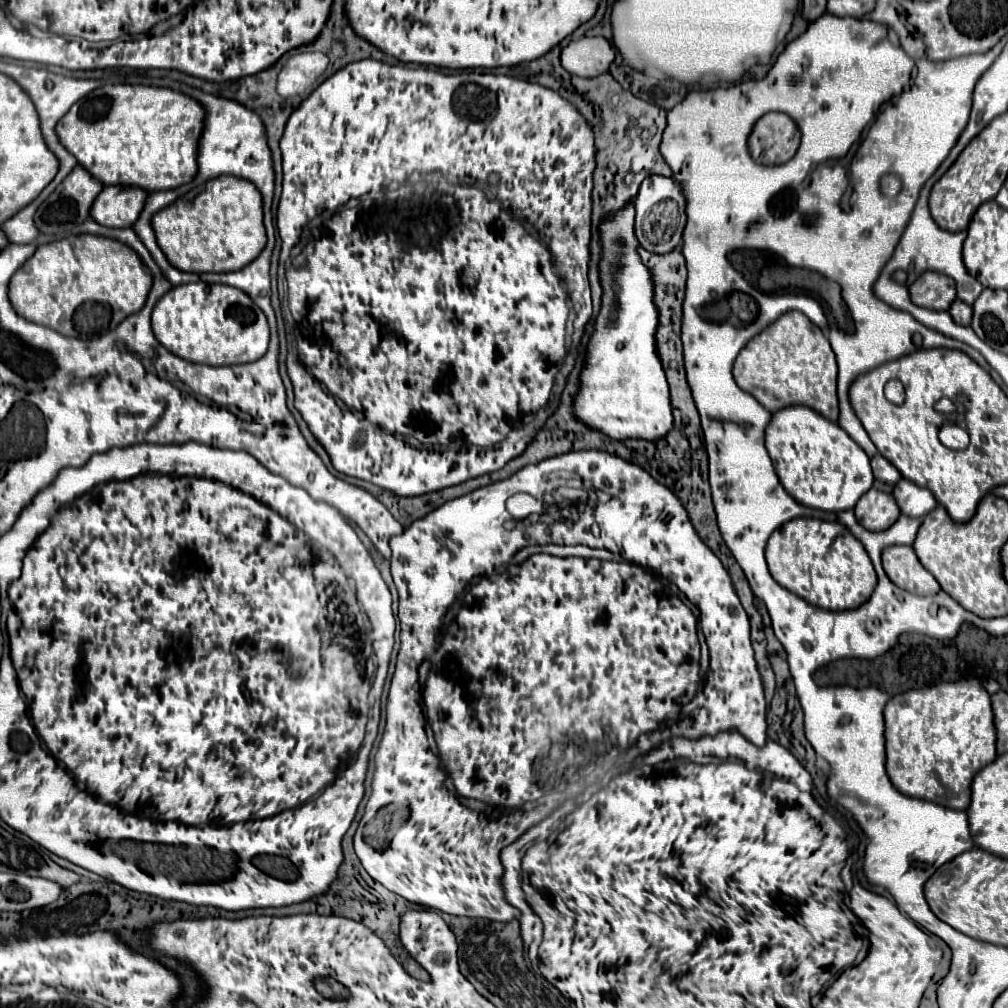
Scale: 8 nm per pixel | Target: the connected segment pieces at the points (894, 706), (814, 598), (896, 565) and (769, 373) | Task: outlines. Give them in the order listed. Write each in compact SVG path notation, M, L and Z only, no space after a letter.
M959 679L899 693L885 705L885 739L887 773L903 795L951 809L967 809L975 773L997 757L991 695L977 679Z
M799 517L779 527L765 549L771 577L787 591L829 611L861 607L873 593L877 575L861 541L841 523Z
M895 545L883 551L883 569L887 577L901 589L915 595L935 595L939 593L939 583L935 577L919 563L913 547Z
M789 311L781 315L775 323L771 323L763 333L753 337L745 349L737 355L733 365L733 377L735 383L751 393L767 411L775 413L783 407L791 405L805 405L809 409L815 409L825 419L837 423L839 421L839 403L837 403L837 363L835 353L827 341L827 337L821 333L821 329L811 323L803 313Z

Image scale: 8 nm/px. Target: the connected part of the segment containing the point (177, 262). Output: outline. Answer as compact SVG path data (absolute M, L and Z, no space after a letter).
M219 175L183 197L167 205L153 217L157 243L177 269L203 271L235 271L251 263L267 245L263 225L263 195L259 189L235 175Z

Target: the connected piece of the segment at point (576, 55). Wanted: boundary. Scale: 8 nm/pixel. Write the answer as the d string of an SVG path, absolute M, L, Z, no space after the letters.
M581 37L561 51L561 65L577 77L599 77L615 61L615 49L605 37Z

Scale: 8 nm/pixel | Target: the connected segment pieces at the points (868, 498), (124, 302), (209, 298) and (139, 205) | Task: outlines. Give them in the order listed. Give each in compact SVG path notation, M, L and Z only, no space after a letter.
M869 489L855 505L855 517L867 531L883 531L899 519L901 511L893 495Z
M71 235L57 239L53 243L39 245L31 259L27 259L21 269L11 277L9 297L15 311L27 321L41 323L69 337L99 337L113 331L125 317L143 309L147 295L151 291L153 277L139 255L121 241L101 237L101 235Z
M185 283L163 295L151 317L157 341L171 353L207 365L251 363L269 347L269 323L253 299L237 287L223 283Z
M107 185L91 207L91 217L107 227L131 227L145 207L147 191L133 185Z

